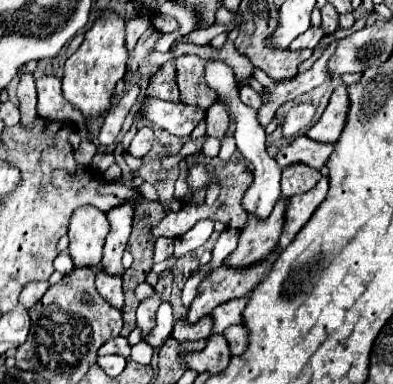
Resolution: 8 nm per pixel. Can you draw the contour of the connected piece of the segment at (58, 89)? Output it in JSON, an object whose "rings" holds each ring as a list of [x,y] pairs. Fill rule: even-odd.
{"rings":[[[44,75],[40,79],[36,79],[36,87],[38,87],[38,115],[42,119],[48,121],[74,121],[74,123],[82,123],[82,113],[76,113],[76,109],[62,97],[62,81],[56,75]]]}

